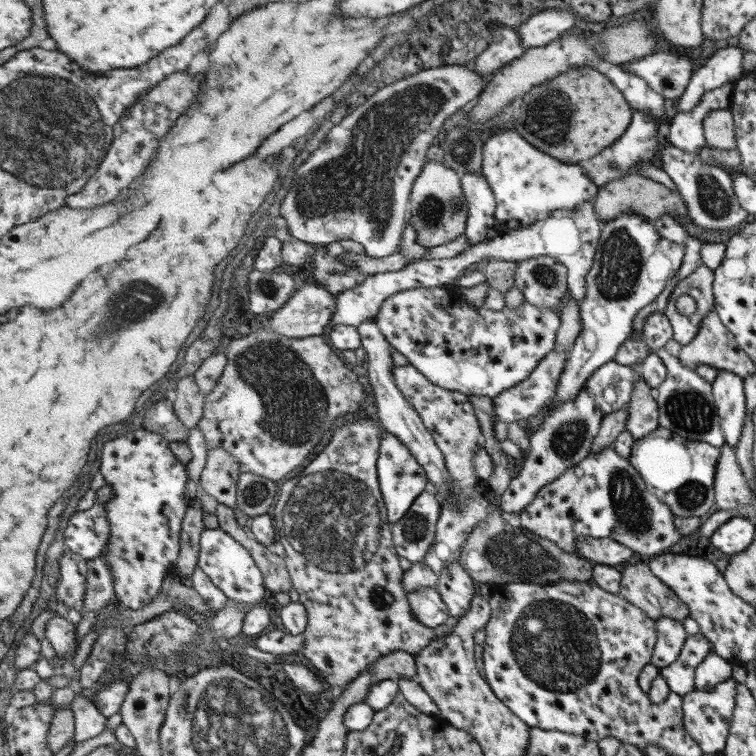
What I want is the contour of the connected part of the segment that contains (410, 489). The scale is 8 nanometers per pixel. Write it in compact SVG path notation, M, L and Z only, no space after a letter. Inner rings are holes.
M386 429L381 432L378 477L380 480L380 489L388 508L388 519L391 525L402 520L410 512L410 508L418 500L418 496L430 489L426 469L420 465L416 456L411 454L405 442L401 441L399 436L389 433Z

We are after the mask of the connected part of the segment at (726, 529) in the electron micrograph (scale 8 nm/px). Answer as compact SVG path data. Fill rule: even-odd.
M731 517L708 536L709 544L723 554L743 552L752 541L754 526L747 518Z

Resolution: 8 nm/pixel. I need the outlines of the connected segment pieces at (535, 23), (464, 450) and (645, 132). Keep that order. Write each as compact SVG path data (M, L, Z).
M543 10L520 26L520 37L526 50L545 46L575 28L578 21L569 10Z
M410 364L395 366L393 377L398 389L421 415L428 432L444 454L445 464L454 482L454 494L446 500L446 504L443 504L433 546L421 562L412 563L411 568L404 572L405 578L403 578L405 583L403 587L409 593L425 587L438 589L441 573L459 558L466 540L475 527L500 506L494 506L490 502L489 488L485 479L476 473L474 467L476 450L483 448L485 438L481 434L481 426L475 416L474 403L470 401L468 395L463 391L447 390L445 387L437 386Z
M635 111L631 117L631 126L627 126L627 134L623 134L623 138L619 138L610 148L612 168L628 172L638 162L656 162L660 146L657 130L660 129L655 117Z

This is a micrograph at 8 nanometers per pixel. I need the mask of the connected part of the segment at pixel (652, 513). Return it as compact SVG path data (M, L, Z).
M613 446L605 447L605 449L601 449L599 453L590 453L590 455L576 465L574 469L569 469L565 474L563 474L563 476L560 476L558 480L544 486L537 496L538 497L531 505L519 513L519 520L517 522L518 525L535 532L535 534L542 536L544 539L549 539L550 541L556 542L564 551L573 553L574 555L580 556L576 540L584 536L592 536L593 538L598 539L610 538L611 540L626 546L629 550L631 550L631 552L633 552L635 558L640 557L641 560L646 560L652 556L656 556L662 552L668 551L669 547L673 546L673 544L675 544L675 542L677 542L677 540L679 540L679 538L682 536L682 534L675 528L675 516L671 514L668 506L663 504L663 502L661 502L654 495L654 493L647 488L646 483L642 481L642 478L638 475L638 471L630 465L630 462L626 458L619 456L617 452L613 451Z

